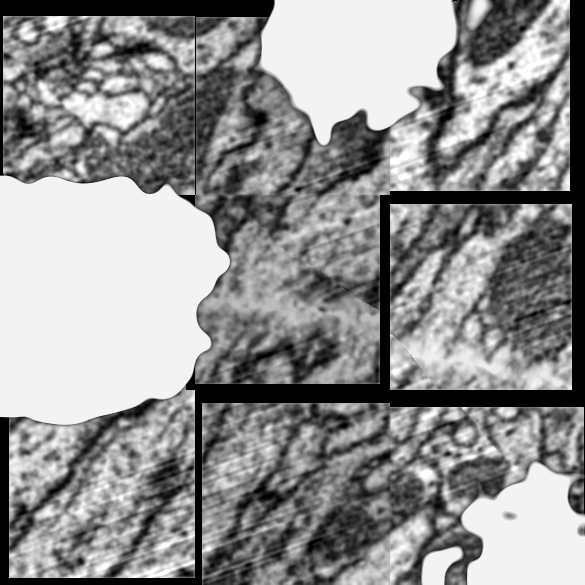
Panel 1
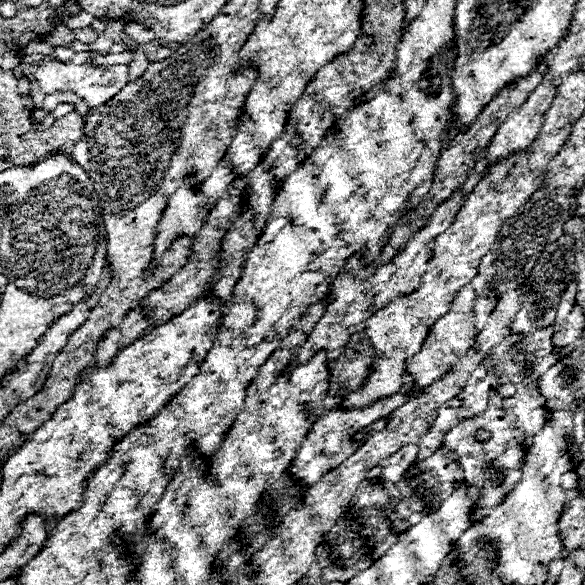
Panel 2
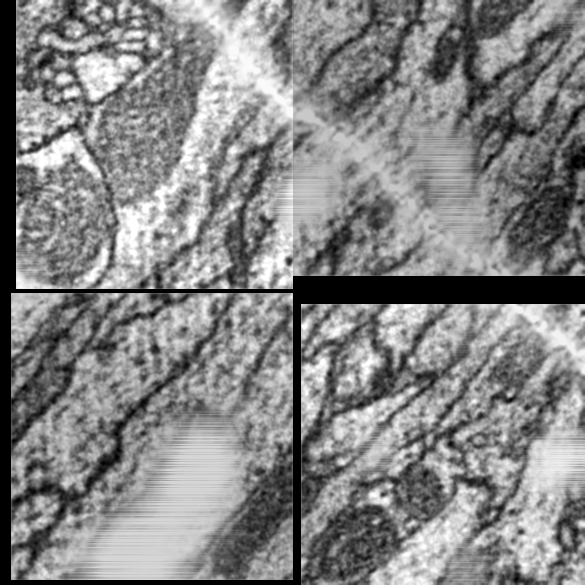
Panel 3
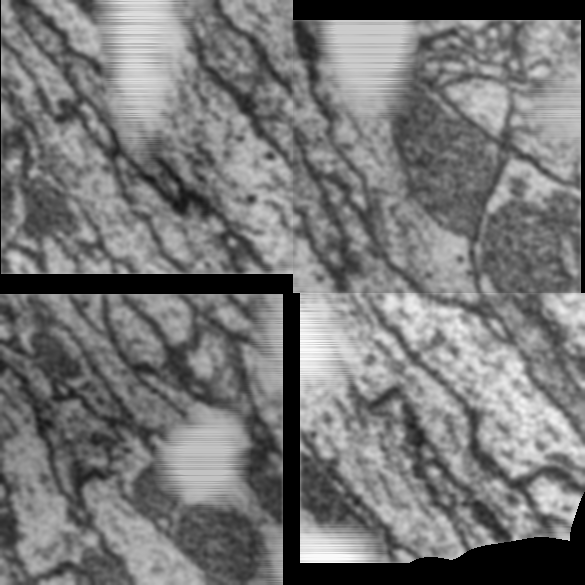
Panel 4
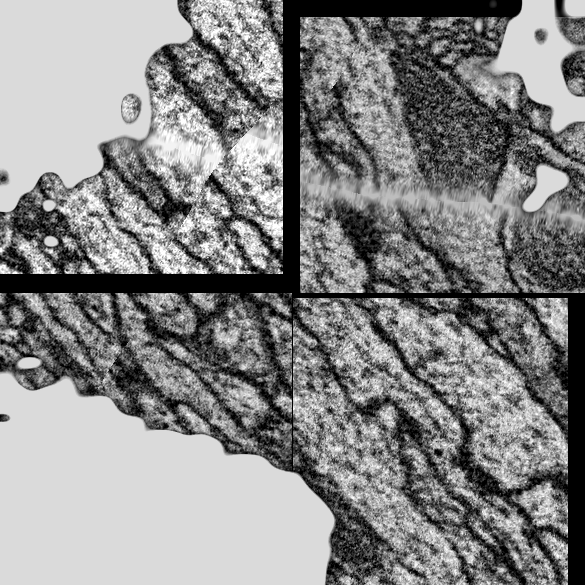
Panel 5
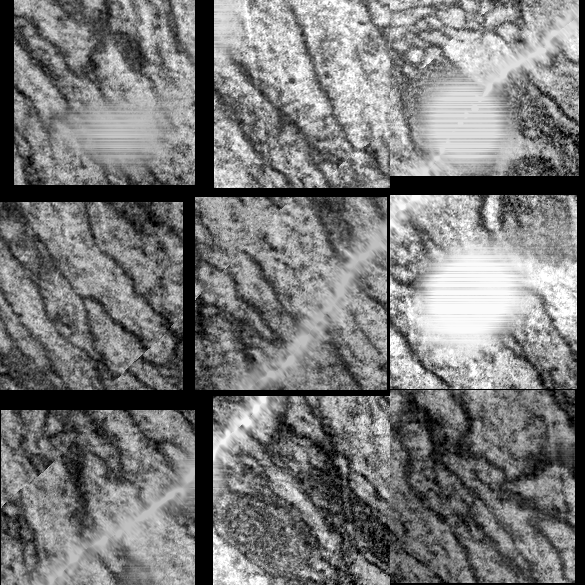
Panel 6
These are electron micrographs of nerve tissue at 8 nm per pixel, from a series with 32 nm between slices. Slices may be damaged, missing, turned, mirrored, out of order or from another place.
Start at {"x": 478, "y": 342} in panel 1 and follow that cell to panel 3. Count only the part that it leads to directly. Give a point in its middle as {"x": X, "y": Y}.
{"x": 439, "y": 344}

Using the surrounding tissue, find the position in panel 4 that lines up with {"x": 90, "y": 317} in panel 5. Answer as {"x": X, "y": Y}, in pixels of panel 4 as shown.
{"x": 82, "y": 312}

